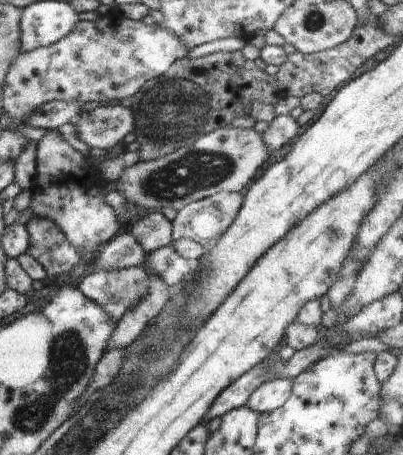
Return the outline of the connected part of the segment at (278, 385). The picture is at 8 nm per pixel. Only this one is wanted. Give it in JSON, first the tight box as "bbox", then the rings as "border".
{"bbox":[246,378,292,413],"border":[[[272,378],[264,381],[252,392],[246,406],[259,413],[272,412],[288,400],[292,387],[292,379]]]}

